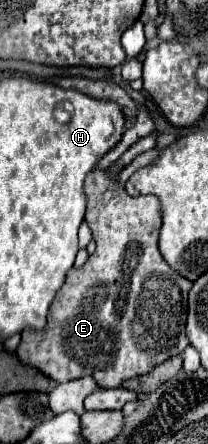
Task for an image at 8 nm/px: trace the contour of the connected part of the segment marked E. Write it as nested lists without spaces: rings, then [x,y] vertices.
[[[110,168],[92,170],[86,176],[84,190],[88,194],[86,222],[96,240],[96,252],[82,268],[72,268],[68,272],[66,282],[50,308],[46,328],[42,332],[24,330],[16,354],[22,364],[40,370],[54,382],[92,376],[100,388],[118,388],[124,380],[148,374],[154,366],[180,354],[188,346],[184,326],[192,282],[174,272],[158,250],[162,206],[156,196],[130,196],[120,184],[118,174],[110,174]]]

